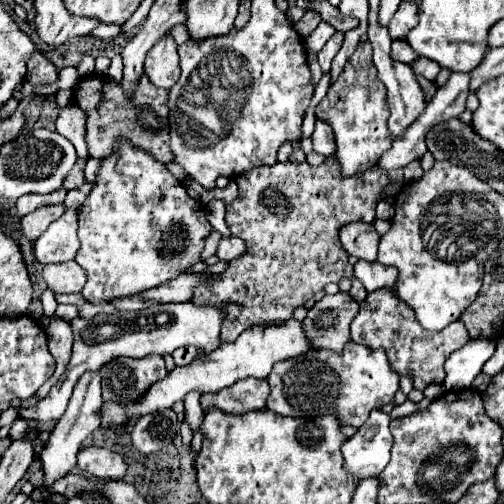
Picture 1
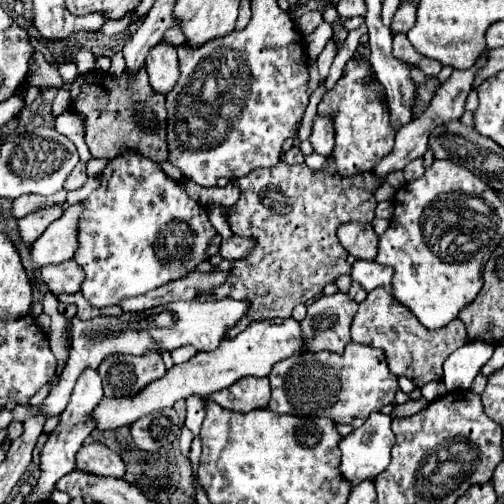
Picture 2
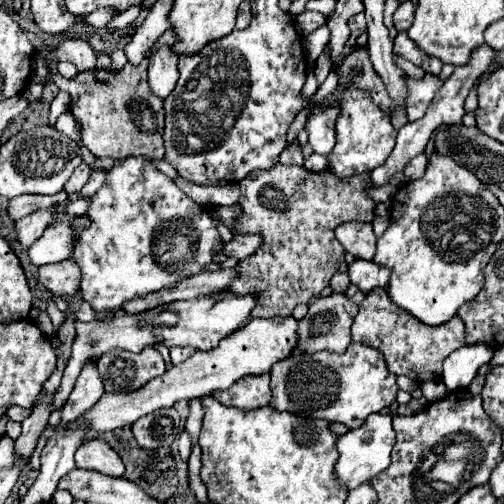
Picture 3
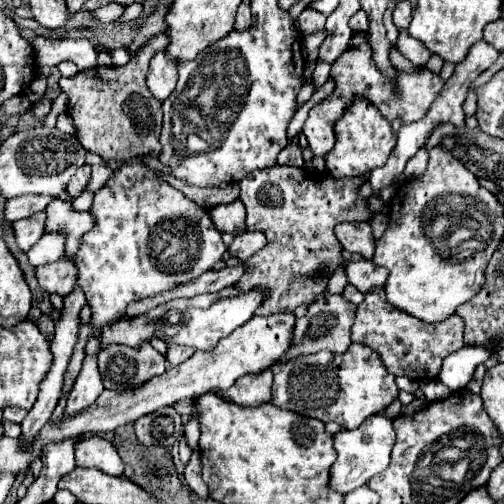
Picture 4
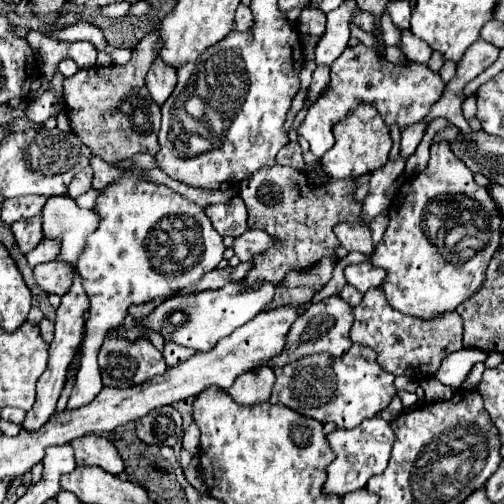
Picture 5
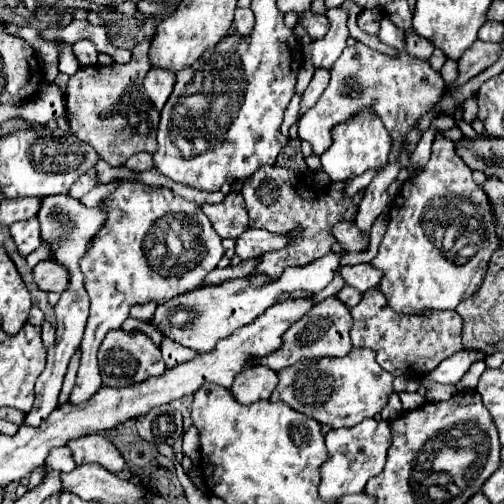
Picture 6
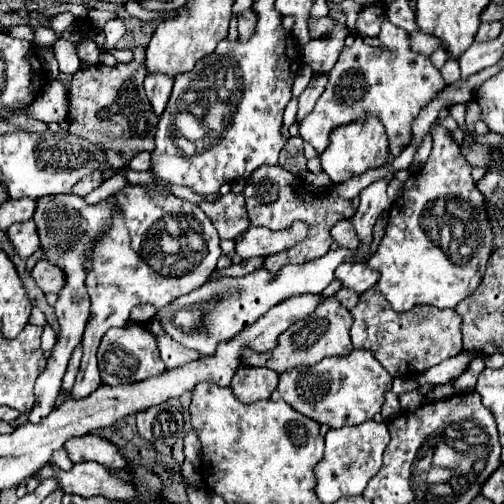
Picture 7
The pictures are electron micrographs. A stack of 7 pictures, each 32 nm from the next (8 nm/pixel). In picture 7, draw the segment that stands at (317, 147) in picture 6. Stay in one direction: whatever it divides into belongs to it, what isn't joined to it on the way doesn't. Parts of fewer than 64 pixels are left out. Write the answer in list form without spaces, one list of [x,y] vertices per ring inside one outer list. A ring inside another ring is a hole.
[[[384,20],[378,38],[386,50],[366,46],[360,38],[356,38],[352,46],[346,46],[342,50],[338,62],[330,70],[324,94],[316,102],[314,110],[304,116],[304,120],[300,120],[300,136],[310,142],[318,154],[322,154],[328,146],[328,136],[336,126],[348,124],[356,120],[356,116],[376,114],[388,132],[392,154],[398,156],[402,148],[410,144],[414,118],[446,86],[440,72],[432,66],[430,58],[414,54],[408,48],[410,38],[404,30]]]

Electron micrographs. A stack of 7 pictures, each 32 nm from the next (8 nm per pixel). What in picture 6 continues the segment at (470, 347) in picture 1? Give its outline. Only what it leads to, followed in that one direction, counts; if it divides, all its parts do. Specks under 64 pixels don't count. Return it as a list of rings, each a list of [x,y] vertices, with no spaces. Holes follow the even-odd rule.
[[[460,350],[456,354],[452,354],[448,360],[442,360],[440,366],[436,370],[432,370],[426,378],[440,382],[440,384],[452,384],[456,386],[460,382],[460,378],[468,372],[468,368],[476,362],[476,360],[484,360],[486,354],[478,352],[478,350]]]

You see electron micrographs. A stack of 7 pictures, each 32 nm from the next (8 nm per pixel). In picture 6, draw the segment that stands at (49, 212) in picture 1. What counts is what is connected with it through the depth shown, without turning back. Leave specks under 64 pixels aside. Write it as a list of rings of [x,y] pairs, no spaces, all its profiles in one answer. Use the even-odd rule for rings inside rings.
[[[38,218],[32,220],[24,220],[24,222],[16,222],[10,226],[12,238],[18,246],[18,252],[22,256],[28,256],[32,250],[36,250],[40,246],[40,222]]]

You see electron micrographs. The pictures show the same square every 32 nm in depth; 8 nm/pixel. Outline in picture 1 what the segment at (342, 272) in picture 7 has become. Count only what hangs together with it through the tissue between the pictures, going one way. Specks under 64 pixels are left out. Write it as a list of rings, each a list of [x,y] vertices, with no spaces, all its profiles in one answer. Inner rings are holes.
[[[364,260],[356,262],[354,276],[364,284],[368,292],[380,290],[380,288],[394,288],[398,280],[396,268],[382,266],[380,262],[364,262]]]

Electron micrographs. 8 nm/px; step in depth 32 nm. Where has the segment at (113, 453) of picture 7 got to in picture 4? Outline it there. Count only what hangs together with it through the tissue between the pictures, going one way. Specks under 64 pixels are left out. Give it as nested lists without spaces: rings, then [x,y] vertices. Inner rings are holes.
[[[98,436],[84,438],[76,444],[76,466],[98,468],[110,476],[122,476],[124,464],[114,446]]]

